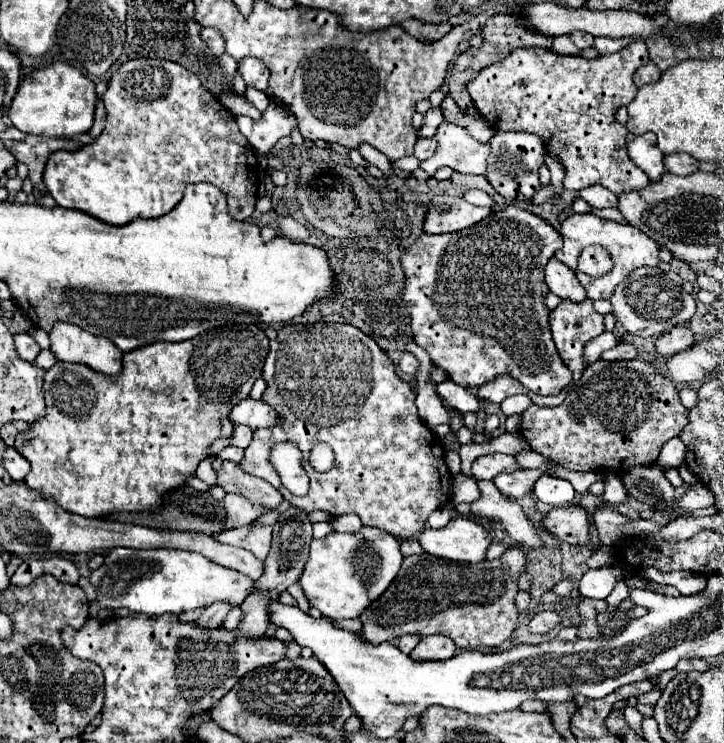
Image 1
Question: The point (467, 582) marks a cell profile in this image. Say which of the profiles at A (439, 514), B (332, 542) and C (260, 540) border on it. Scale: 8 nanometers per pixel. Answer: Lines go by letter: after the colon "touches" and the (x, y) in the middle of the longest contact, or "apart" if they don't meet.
A: apart
B: touches (385, 588)
C: apart

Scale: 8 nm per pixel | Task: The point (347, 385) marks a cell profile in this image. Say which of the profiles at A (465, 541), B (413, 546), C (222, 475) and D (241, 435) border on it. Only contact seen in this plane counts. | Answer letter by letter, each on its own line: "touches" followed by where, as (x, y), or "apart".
A: touches (422, 531)
B: touches (407, 537)
C: touches (263, 479)
D: touches (251, 439)

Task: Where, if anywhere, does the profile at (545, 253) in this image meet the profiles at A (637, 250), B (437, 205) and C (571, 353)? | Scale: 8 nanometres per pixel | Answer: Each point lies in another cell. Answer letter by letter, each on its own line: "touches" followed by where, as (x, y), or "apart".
A: touches (562, 243)
B: touches (459, 230)
C: touches (557, 349)

